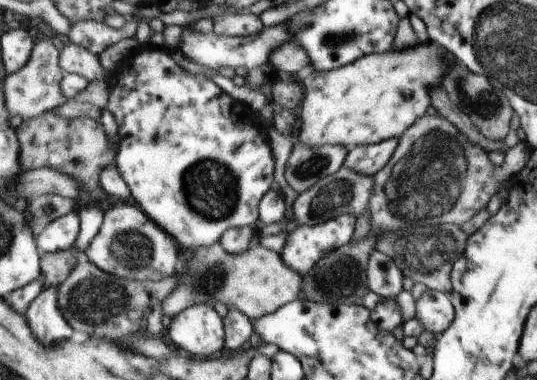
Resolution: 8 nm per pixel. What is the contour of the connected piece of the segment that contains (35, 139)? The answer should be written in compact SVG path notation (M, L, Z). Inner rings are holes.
M51 111L33 119L23 120L16 130L22 145L22 166L24 169L28 171L51 166L63 173L72 175L82 185L81 203L86 204L86 202L92 201L93 196L101 197L103 193L107 194L100 184L100 175L107 166L115 166L119 141L115 145L109 143L109 137L107 137L107 133L105 133L100 121L83 116L68 118Z

